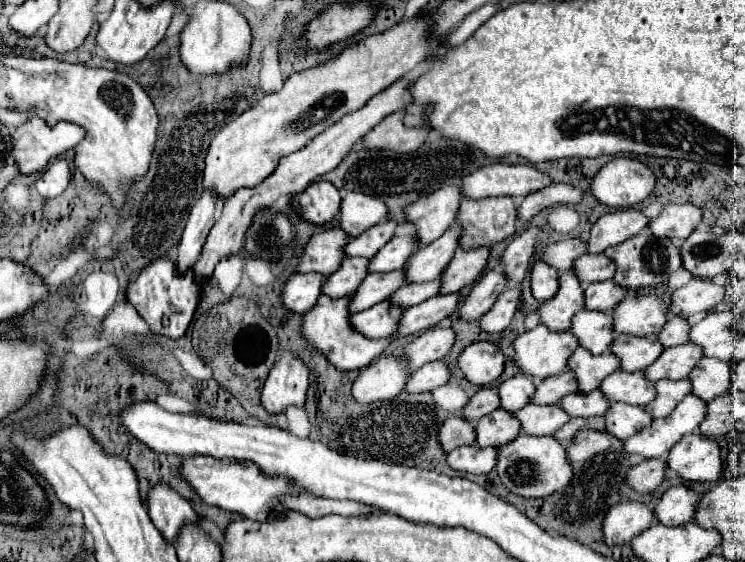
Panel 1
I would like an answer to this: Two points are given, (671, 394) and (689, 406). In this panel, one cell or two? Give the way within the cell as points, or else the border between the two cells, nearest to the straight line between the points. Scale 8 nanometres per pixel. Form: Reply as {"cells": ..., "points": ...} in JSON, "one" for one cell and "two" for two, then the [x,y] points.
{"cells":"two","points":[[653,419],[664,418],[670,415],[673,408],[676,408],[676,405],[684,397],[691,394]]}

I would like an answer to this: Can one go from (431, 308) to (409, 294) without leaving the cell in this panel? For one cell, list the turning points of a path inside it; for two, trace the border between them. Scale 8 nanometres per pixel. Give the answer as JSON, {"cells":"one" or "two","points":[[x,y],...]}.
{"cells":"two","points":[[403,308],[419,305],[420,303],[423,303],[426,299],[429,299],[430,297],[435,297],[439,294]]}

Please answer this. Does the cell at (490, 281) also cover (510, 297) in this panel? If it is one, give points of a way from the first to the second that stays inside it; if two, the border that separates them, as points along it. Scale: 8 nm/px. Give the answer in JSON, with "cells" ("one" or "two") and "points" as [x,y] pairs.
{"cells":"two","points":[[477,322],[480,317],[483,317],[489,311],[489,308],[492,308],[497,296],[500,295],[508,283]]}

